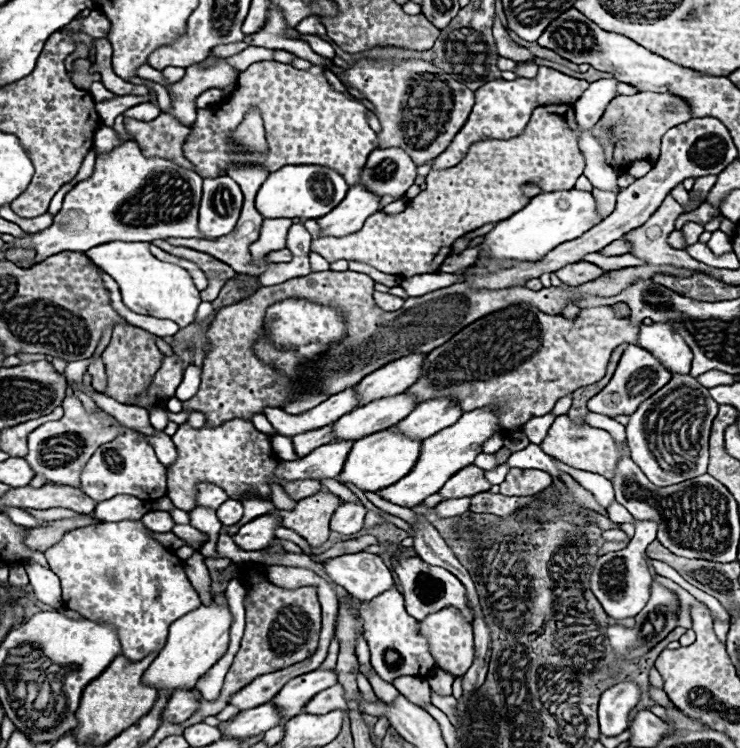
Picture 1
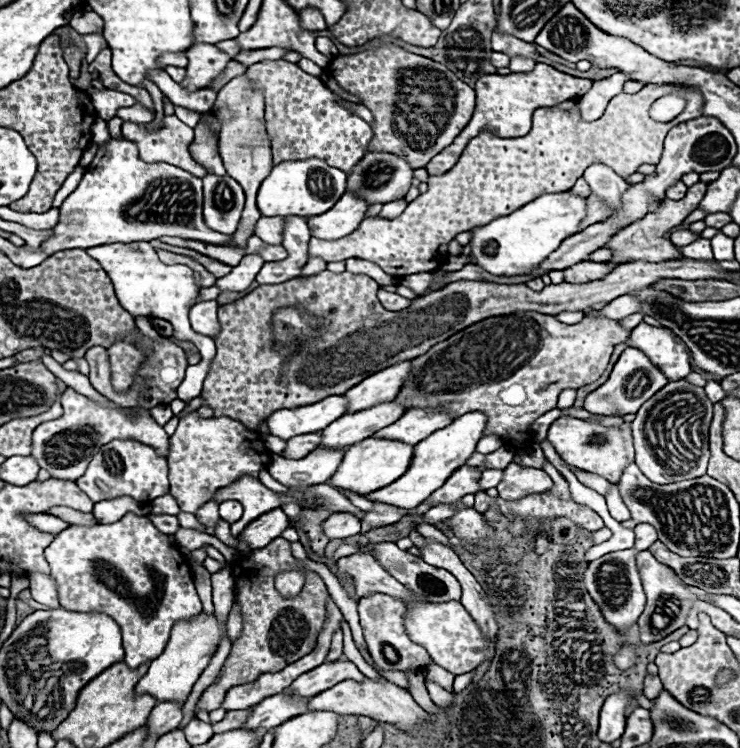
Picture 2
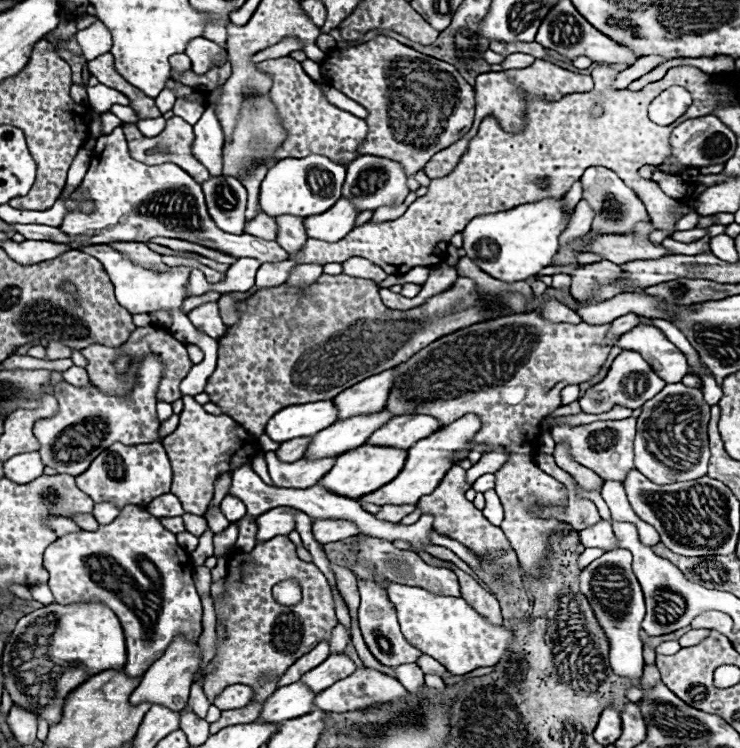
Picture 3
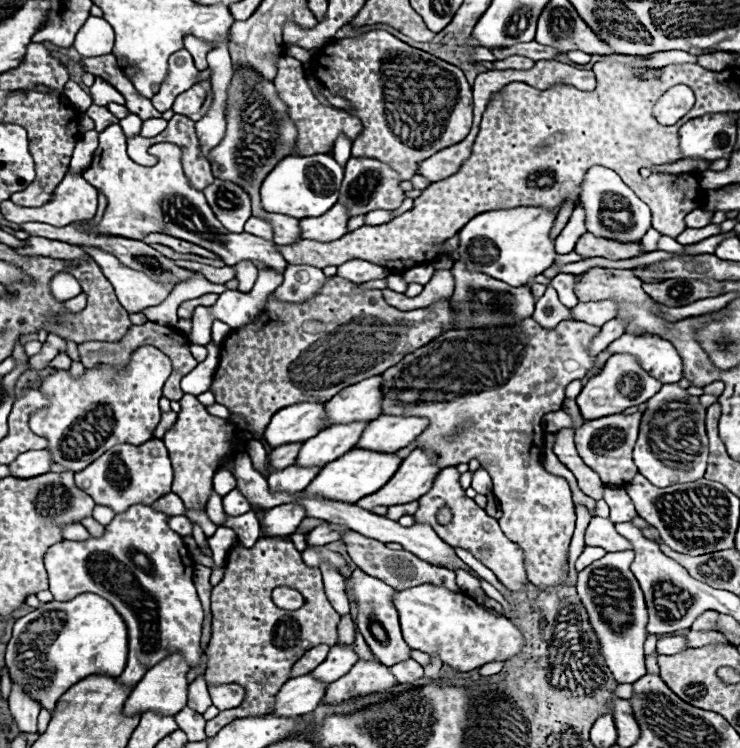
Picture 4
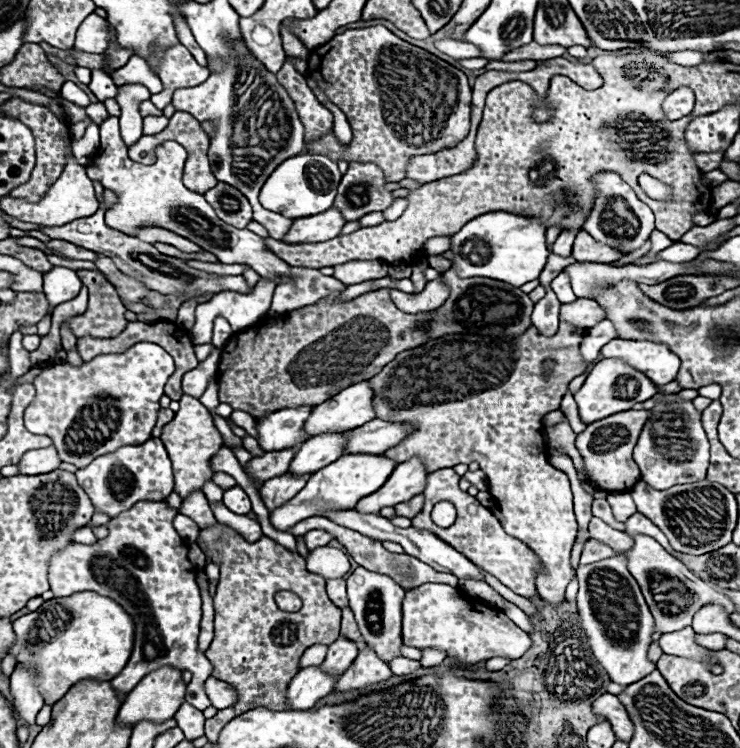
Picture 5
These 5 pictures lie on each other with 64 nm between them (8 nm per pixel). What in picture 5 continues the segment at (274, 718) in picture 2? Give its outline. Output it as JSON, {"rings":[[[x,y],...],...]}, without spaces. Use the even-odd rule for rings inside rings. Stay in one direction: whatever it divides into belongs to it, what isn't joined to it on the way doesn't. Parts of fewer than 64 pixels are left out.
{"rings":[[[318,666],[300,670],[288,684],[286,710],[312,710],[320,698],[334,690],[336,678],[324,674]]]}

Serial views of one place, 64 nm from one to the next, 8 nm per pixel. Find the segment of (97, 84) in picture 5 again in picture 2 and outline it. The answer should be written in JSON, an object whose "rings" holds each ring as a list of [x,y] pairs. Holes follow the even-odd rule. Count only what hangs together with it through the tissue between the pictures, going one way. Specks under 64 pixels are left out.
{"rings":[[[106,90],[106,92],[92,92],[90,94],[92,104],[98,112],[98,116],[102,120],[110,120],[114,118],[114,110],[118,110],[118,106],[132,106],[136,104],[136,98],[132,98],[130,94],[122,94],[116,90]]]}

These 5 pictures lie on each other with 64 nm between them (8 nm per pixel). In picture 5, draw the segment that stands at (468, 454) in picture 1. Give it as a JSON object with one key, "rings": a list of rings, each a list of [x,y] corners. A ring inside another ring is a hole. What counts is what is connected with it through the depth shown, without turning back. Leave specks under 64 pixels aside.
{"rings":[[[410,458],[396,466],[394,474],[386,480],[386,486],[376,490],[374,494],[362,498],[356,506],[362,514],[378,514],[384,506],[396,506],[402,502],[408,502],[410,498],[418,496],[426,488],[428,472],[422,466],[420,458]],[[416,476],[416,480],[414,480]]]}

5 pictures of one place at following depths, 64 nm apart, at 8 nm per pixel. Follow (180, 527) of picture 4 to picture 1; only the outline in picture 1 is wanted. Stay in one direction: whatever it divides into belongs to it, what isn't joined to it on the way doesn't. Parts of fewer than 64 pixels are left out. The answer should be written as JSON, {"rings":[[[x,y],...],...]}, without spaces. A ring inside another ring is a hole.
{"rings":[[[148,512],[142,516],[142,524],[150,526],[152,532],[170,532],[174,526],[174,520],[168,512]]]}

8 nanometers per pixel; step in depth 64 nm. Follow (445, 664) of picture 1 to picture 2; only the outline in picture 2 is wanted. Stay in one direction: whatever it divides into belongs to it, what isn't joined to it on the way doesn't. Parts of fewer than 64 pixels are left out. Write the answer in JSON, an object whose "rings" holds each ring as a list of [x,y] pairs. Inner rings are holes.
{"rings":[[[418,602],[418,604],[414,604],[412,608],[406,610],[404,624],[406,624],[410,638],[414,642],[426,646],[432,660],[438,666],[442,666],[444,670],[452,672],[454,676],[472,672],[478,664],[494,658],[496,650],[494,648],[484,650],[486,642],[484,642],[480,630],[460,602],[442,602],[442,604],[422,604],[422,602]]]}

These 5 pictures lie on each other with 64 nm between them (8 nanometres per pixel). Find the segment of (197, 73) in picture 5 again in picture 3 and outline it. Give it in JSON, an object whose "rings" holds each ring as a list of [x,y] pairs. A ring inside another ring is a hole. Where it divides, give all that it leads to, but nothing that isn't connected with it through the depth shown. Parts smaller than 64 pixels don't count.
{"rings":[[[177,53],[170,56],[170,66],[178,72],[184,72],[184,70],[191,70],[191,61],[185,53]],[[163,89],[157,98],[155,98],[156,106],[162,114],[164,114],[164,112],[168,112],[168,110],[171,110],[175,101],[175,94],[170,89]]]}

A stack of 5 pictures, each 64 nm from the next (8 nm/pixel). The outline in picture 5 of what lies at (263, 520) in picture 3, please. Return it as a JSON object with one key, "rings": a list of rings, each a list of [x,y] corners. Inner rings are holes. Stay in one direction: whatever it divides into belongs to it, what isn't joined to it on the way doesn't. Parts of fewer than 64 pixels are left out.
{"rings":[[[344,454],[338,458],[338,462],[332,462],[330,466],[324,466],[322,470],[314,472],[312,478],[306,482],[306,486],[294,496],[286,506],[278,506],[278,510],[270,512],[270,524],[280,530],[288,532],[290,526],[296,526],[298,522],[318,516],[316,510],[350,510],[368,494],[374,494],[374,490],[382,488],[386,478],[394,472],[396,462],[386,456],[374,456],[374,454]]]}

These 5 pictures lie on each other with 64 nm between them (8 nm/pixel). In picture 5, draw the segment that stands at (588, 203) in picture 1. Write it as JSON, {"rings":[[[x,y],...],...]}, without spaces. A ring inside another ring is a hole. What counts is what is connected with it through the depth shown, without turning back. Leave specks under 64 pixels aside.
{"rings":[[[510,212],[482,214],[452,236],[452,268],[456,268],[462,278],[486,276],[520,288],[522,284],[536,280],[548,262],[550,248],[544,234],[546,226],[536,218]]]}

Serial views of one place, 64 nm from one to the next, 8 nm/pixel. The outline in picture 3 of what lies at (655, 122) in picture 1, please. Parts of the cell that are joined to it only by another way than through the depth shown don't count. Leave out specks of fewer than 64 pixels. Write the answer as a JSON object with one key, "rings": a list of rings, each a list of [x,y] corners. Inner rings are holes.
{"rings":[[[600,64],[600,66],[596,66],[596,72],[594,72],[594,90],[592,92],[566,94],[556,102],[544,102],[540,98],[532,98],[528,102],[528,110],[526,110],[528,112],[528,126],[526,126],[526,132],[522,132],[522,134],[506,134],[506,132],[500,130],[500,126],[496,124],[494,118],[484,118],[484,122],[480,124],[478,134],[470,140],[468,150],[460,158],[454,172],[450,172],[444,178],[434,178],[430,182],[430,186],[428,186],[428,192],[424,196],[416,198],[400,218],[390,220],[390,222],[366,222],[362,226],[356,226],[346,238],[342,238],[338,242],[332,242],[332,244],[308,238],[308,242],[304,244],[300,254],[294,256],[294,260],[298,264],[322,264],[324,266],[324,264],[330,264],[330,262],[346,262],[352,256],[360,256],[360,258],[366,258],[366,260],[374,262],[376,266],[380,266],[388,274],[396,274],[396,276],[406,274],[416,266],[432,268],[432,266],[438,264],[438,258],[434,254],[436,246],[440,242],[448,244],[450,238],[456,232],[462,232],[472,218],[478,218],[478,216],[490,214],[490,212],[496,214],[500,210],[512,210],[514,206],[538,202],[538,200],[544,200],[548,196],[560,198],[570,190],[570,186],[576,180],[580,180],[584,170],[588,166],[592,166],[592,164],[608,166],[618,176],[622,176],[622,180],[646,204],[646,210],[648,210],[648,214],[652,218],[652,224],[658,230],[674,230],[674,224],[678,220],[672,218],[670,210],[680,200],[674,200],[674,198],[662,194],[660,186],[650,186],[654,182],[640,178],[636,172],[644,164],[662,164],[662,160],[670,154],[668,138],[670,138],[670,132],[676,128],[676,124],[680,124],[684,120],[698,118],[698,116],[706,116],[708,112],[718,108],[718,100],[710,92],[710,84],[708,84],[710,76],[704,74],[702,70],[694,68],[694,66],[678,66],[678,68],[670,68],[666,72],[666,76],[662,78],[662,90],[658,86],[654,86],[654,84],[652,86],[646,84],[638,92],[628,92],[628,90],[612,92],[610,84],[614,82],[616,74],[618,72],[612,66]],[[670,86],[684,86],[692,94],[692,106],[688,108],[684,115],[678,118],[678,122],[672,122],[670,126],[658,126],[654,122],[650,122],[648,106],[660,92],[664,92]],[[594,102],[602,102],[602,106],[604,106],[604,114],[600,118],[590,118],[590,106],[594,106]]]}

